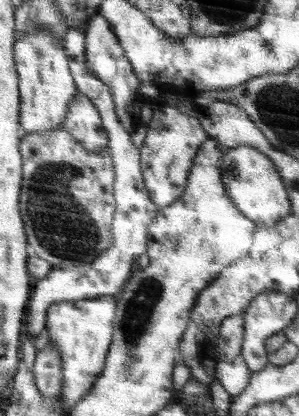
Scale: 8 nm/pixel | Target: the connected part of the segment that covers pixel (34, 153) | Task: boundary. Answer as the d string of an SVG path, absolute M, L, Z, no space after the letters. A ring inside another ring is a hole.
M63 124L50 131L35 131L25 136L22 141L22 153L24 166L23 191L22 197L20 198L20 208L22 209L23 222L26 224L29 243L32 244L33 255L48 260L54 267L80 267L81 265L94 262L114 241L111 226L114 225L114 216L118 205L115 203L114 196L115 167L112 153L108 150L108 147L104 148L104 150L100 150L100 152L88 152L88 149L84 148L84 145L80 144L75 137L72 137L71 133L67 131L67 128L64 127Z

